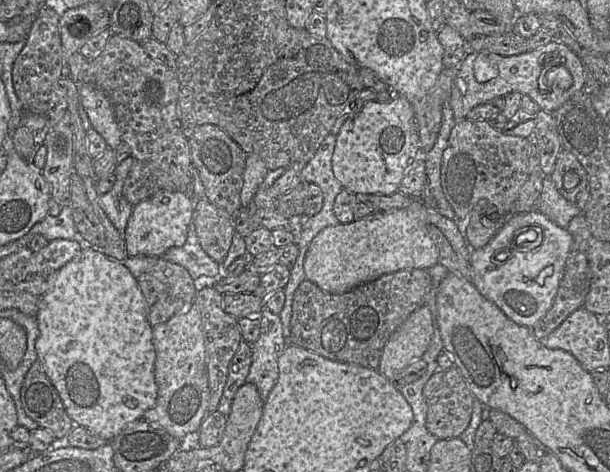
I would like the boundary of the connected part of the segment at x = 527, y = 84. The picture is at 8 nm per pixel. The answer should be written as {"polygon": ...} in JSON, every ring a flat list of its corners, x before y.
{"polygon":[[556,40,512,56,501,56,486,50,467,52,458,64,458,73,451,85,449,106,454,119,462,121,474,107,510,92,519,92,529,96,542,110,553,113,584,89,584,71,581,58,567,45]]}

